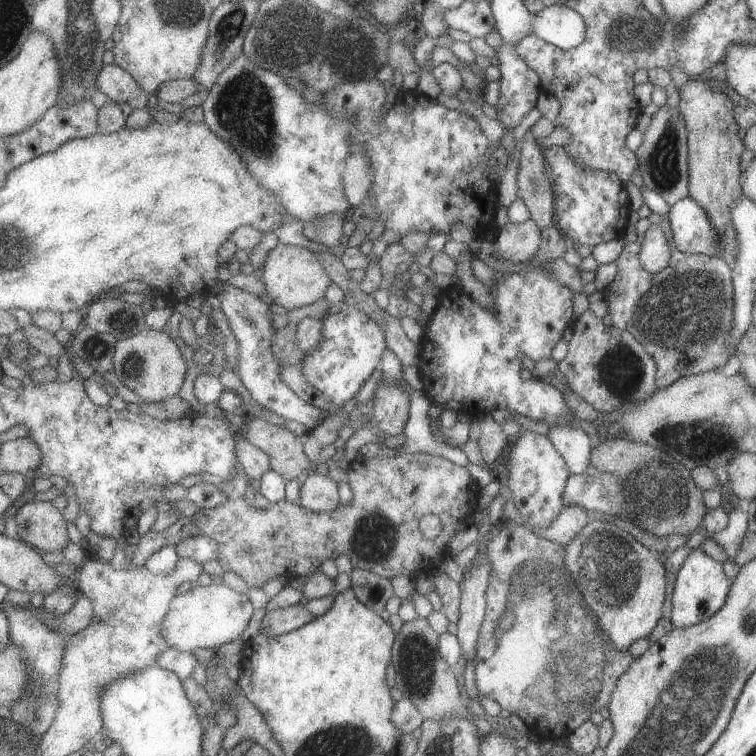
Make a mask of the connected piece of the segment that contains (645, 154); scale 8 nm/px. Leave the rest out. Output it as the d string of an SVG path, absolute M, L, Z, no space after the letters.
M658 107L651 124L643 134L642 144L635 150L638 170L644 187L656 192L671 206L688 196L688 147L686 129L677 109Z

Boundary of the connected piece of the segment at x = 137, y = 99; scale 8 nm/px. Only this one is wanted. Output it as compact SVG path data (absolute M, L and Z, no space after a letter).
M105 65L98 75L98 89L114 103L127 103L132 109L148 109L150 98L138 81L120 65Z

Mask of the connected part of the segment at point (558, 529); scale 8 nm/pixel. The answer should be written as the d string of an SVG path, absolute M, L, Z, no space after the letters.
M567 505L548 528L533 529L528 525L525 526L539 537L554 541L564 548L588 522L588 514L583 508Z

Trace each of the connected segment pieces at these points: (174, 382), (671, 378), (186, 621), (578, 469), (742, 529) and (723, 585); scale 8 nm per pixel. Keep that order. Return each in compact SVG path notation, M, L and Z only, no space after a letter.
M145 328L140 334L127 339L119 339L114 351L114 373L131 391L145 402L161 402L176 396L181 390L187 370L191 366L185 361L179 346L164 329Z
M640 240L624 244L621 255L615 260L617 274L607 286L607 313L612 326L629 332L642 348L653 358L656 365L656 388L666 388L679 378L699 375L722 368L729 356L734 354L735 345L727 344L732 326L734 289L731 270L721 257L689 255L680 252L671 244L669 265L659 273L646 272L638 262Z
M226 583L187 587L185 593L176 596L171 611L162 626L166 640L181 651L196 652L198 649L217 649L223 644L240 640L255 614L255 606L247 592L229 587Z
M553 426L549 428L547 438L563 458L570 475L584 475L592 454L592 444L587 434L568 426Z
M735 507L728 513L728 524L722 532L713 534L713 541L719 545L727 555L728 561L733 561L741 541L748 531L748 515Z
M701 549L689 553L675 576L670 619L673 627L681 629L700 624L718 612L725 603L731 581L725 577L722 565Z

